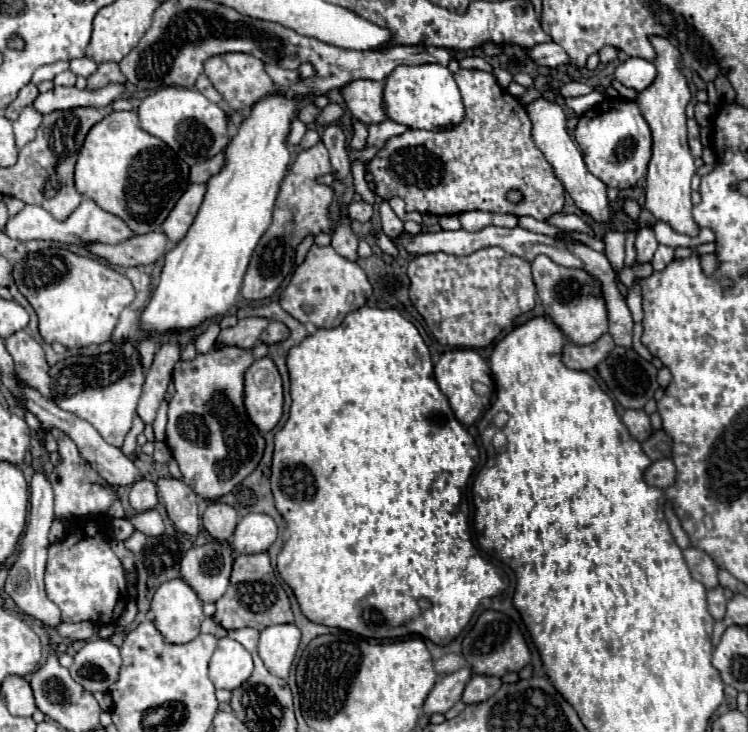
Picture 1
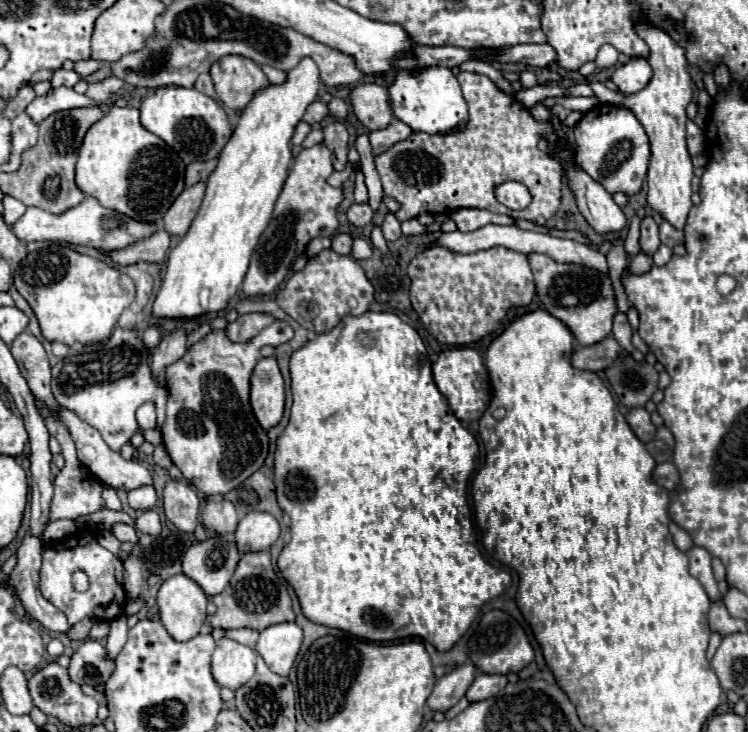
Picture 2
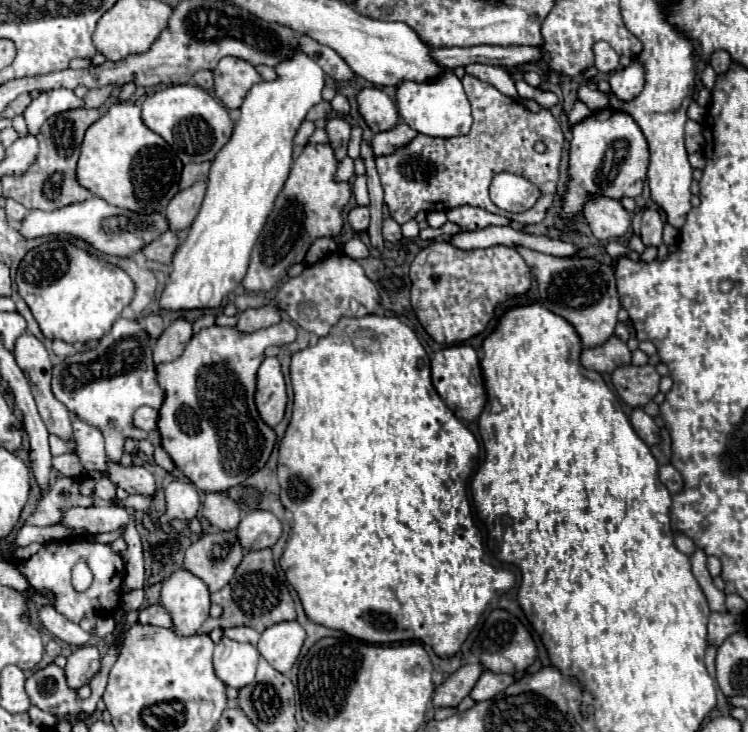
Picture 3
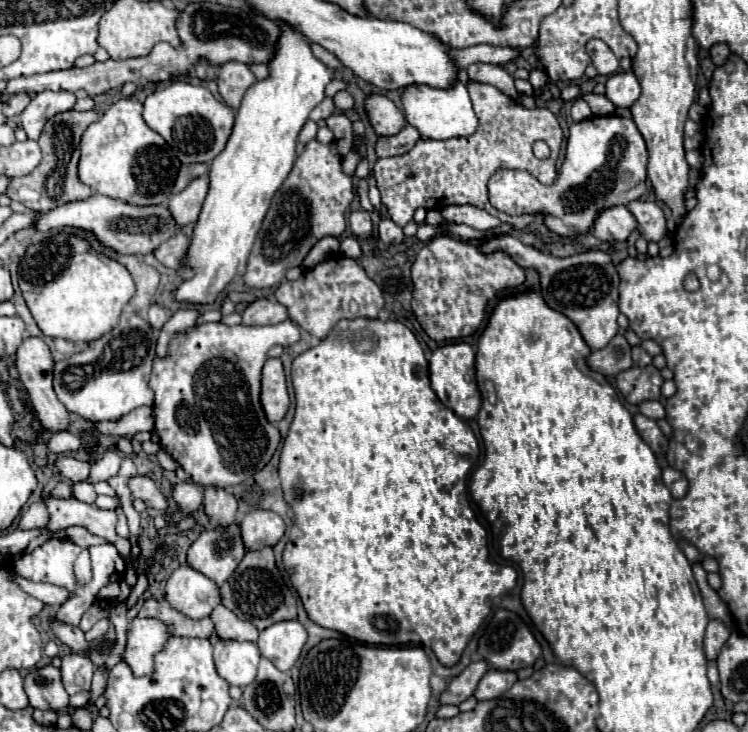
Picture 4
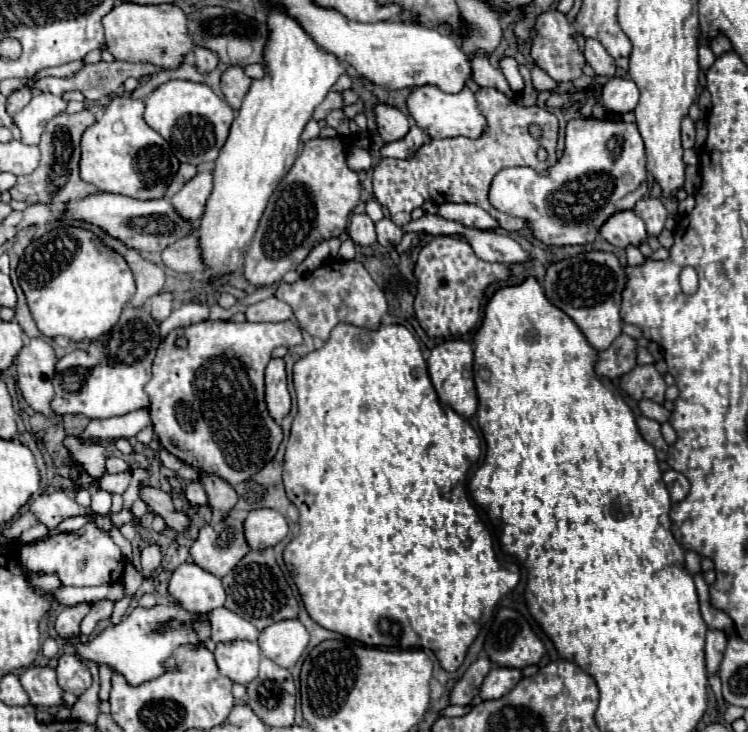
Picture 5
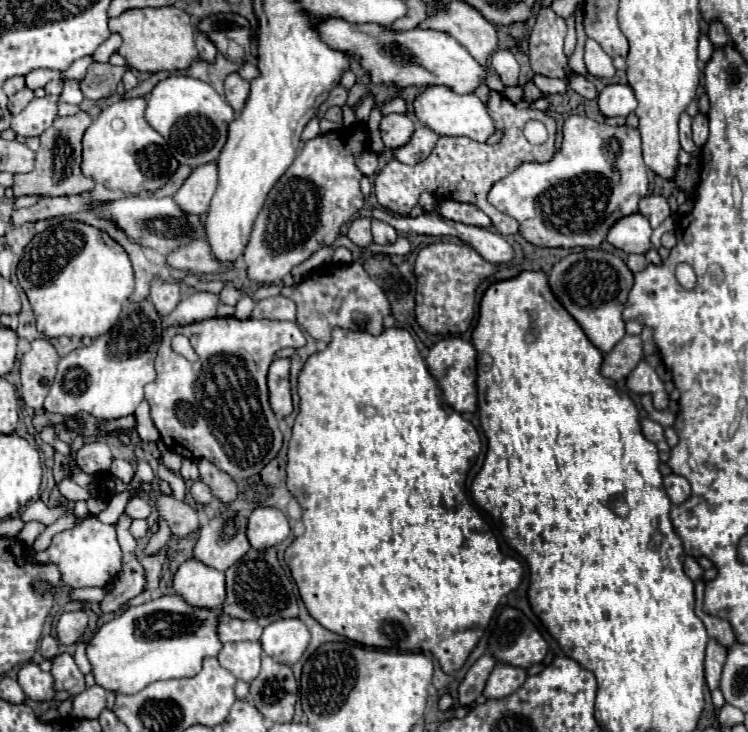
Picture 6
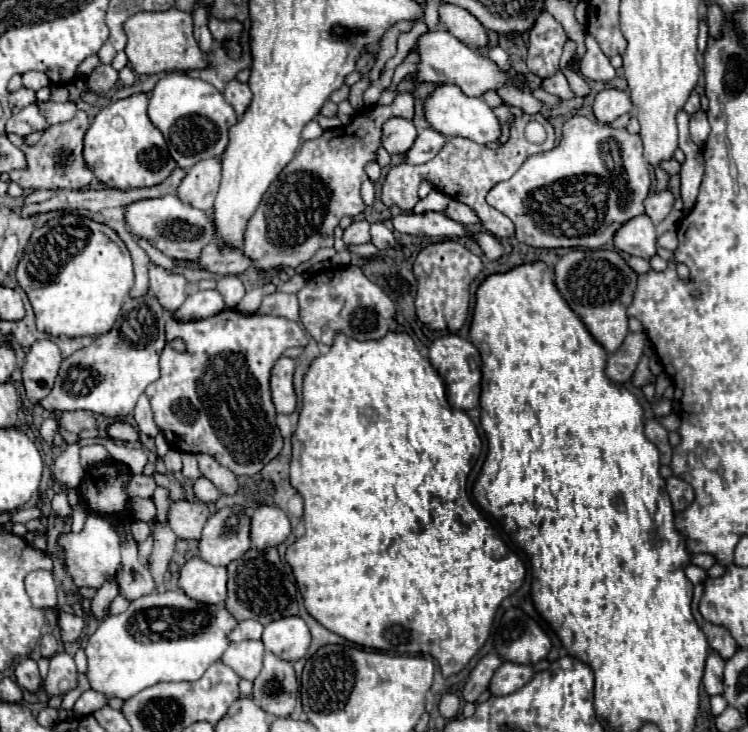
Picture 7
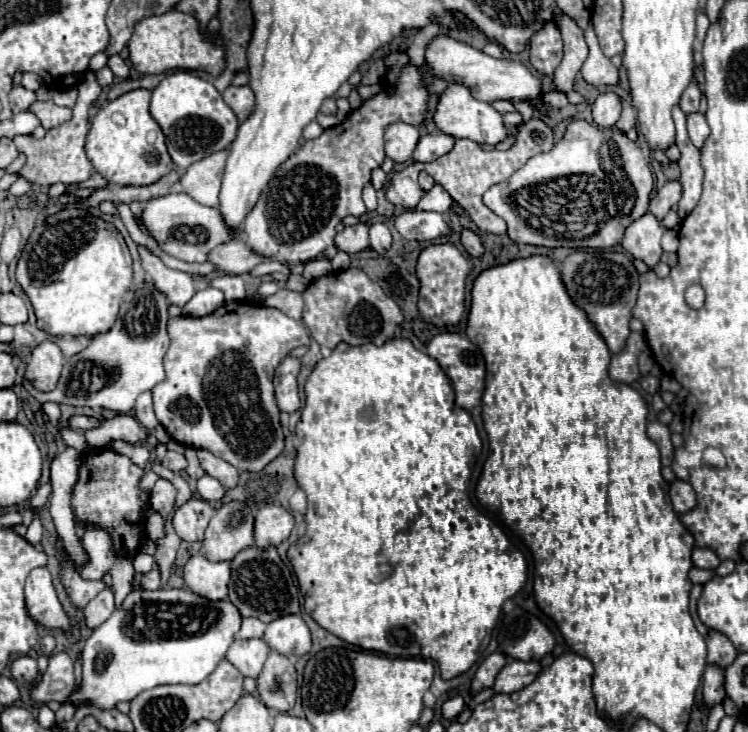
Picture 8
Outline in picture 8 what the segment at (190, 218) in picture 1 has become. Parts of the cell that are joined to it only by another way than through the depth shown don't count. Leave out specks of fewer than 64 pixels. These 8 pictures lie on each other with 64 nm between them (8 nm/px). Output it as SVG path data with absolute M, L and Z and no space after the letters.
M222 150L194 162L180 178L182 192L204 206L218 206L218 192L222 184L226 158L228 152Z

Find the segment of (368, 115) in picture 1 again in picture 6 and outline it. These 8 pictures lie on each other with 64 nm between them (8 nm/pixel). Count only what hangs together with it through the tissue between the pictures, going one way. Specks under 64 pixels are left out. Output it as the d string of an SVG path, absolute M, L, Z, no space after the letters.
M386 114L380 120L380 132L386 148L398 148L410 140L414 124L404 114Z

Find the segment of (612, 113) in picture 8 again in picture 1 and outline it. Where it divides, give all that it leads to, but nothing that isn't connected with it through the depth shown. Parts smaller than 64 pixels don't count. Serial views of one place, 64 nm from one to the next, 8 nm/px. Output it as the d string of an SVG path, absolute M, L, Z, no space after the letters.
M628 58L616 68L616 80L624 86L642 92L656 78L656 66L644 58Z

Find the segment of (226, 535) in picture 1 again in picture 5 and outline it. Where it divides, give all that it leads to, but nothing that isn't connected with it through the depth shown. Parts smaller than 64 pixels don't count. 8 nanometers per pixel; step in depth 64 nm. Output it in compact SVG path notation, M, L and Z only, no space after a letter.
M202 476L202 486L206 488L206 496L208 496L210 510L220 510L222 514L228 514L236 506L238 496L230 488L230 484L224 482L222 478Z

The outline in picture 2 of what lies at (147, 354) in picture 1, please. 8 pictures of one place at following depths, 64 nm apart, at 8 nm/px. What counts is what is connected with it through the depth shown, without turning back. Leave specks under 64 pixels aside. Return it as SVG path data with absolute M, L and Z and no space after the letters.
M150 326L148 330L144 330L144 334L142 334L142 342L146 344L146 350L148 350L148 352L152 352L152 350L156 348L158 340L160 340L160 332L158 332L156 326Z

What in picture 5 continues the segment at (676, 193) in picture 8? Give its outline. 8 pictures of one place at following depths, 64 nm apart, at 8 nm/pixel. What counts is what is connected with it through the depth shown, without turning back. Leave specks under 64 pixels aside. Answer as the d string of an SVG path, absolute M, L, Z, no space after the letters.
M642 198L642 200L638 200L638 204L634 206L634 212L646 224L648 236L660 236L660 232L664 230L666 216L668 216L660 198Z

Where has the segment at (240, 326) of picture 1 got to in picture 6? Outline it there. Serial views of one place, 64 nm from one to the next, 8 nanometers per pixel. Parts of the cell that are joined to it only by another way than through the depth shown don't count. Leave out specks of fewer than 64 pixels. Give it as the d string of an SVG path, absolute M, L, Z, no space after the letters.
M272 296L266 300L260 300L250 318L258 320L296 320L296 304L286 296Z

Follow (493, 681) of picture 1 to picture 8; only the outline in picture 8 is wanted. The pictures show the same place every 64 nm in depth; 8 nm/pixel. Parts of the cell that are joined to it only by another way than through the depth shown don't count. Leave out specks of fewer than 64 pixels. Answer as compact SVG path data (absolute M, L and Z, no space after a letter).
M510 658L506 662L506 668L498 672L498 680L494 680L494 692L496 694L512 694L522 688L526 688L540 672L538 662L520 662Z

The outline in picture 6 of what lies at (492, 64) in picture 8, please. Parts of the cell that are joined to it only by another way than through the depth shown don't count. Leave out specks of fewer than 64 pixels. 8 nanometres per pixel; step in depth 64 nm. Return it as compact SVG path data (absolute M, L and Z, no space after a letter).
M342 18L322 20L318 24L318 36L324 44L338 52L346 52L350 58L358 58L362 68L370 74L374 84L384 86L448 86L456 94L474 92L486 78L486 70L460 46L450 34L438 30L394 30L380 24L350 24Z

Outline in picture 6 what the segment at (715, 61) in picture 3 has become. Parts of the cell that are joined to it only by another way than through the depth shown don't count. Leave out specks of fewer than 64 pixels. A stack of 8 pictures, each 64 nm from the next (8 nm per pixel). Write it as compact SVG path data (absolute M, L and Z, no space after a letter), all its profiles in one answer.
M720 22L710 24L710 28L708 28L708 38L710 38L710 42L712 42L716 48L724 48L726 44L730 44L730 38L728 38L728 34L726 34L726 30L724 30L724 26L722 26Z

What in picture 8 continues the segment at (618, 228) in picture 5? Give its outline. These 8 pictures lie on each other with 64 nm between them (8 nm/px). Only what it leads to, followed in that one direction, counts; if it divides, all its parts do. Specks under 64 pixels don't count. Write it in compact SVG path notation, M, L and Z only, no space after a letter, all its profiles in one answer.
M646 212L638 220L634 220L630 228L626 228L620 246L634 258L640 258L650 268L654 268L654 264L660 260L662 254L660 238L664 232L666 230L660 226L660 222L650 212Z

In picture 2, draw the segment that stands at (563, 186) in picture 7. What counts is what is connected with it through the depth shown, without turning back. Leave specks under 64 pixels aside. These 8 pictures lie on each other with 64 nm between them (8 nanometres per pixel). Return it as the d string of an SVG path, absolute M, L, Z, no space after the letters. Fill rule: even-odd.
M596 104L574 126L574 138L576 162L610 194L624 192L632 196L642 188L650 162L650 144L644 126L632 110L614 104ZM504 182L496 188L496 198L512 210L522 210L530 204L530 192L520 182Z

